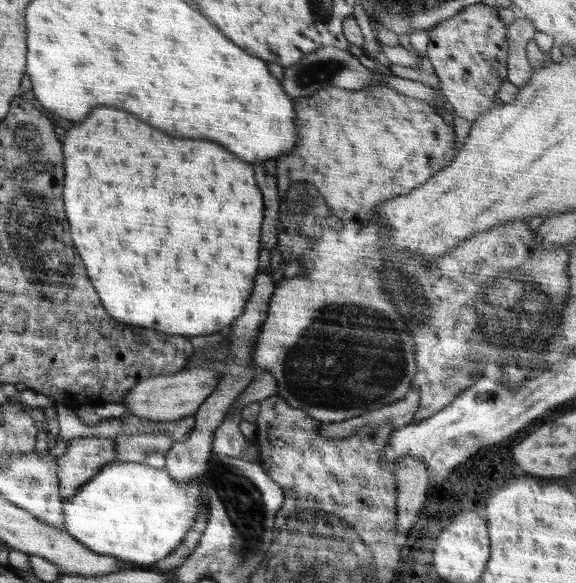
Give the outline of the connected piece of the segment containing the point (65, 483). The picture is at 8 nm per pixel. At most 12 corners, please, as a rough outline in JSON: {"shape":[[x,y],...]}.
{"shape":[[114,437],[75,438],[58,463],[59,493],[76,495],[116,461]]}

